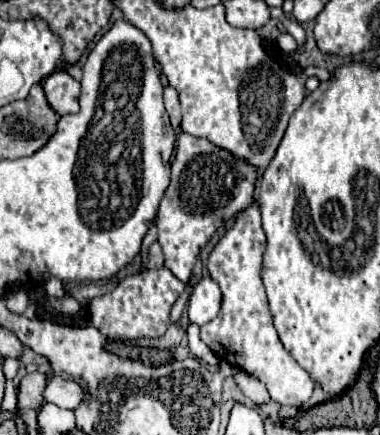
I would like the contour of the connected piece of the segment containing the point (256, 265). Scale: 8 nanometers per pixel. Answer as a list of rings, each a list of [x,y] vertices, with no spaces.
[[[255,202],[237,216],[231,230],[227,230],[227,234],[217,242],[217,246],[213,248],[213,252],[209,256],[207,268],[209,268],[211,278],[221,286],[223,304],[221,304],[221,310],[219,310],[217,318],[213,318],[211,322],[201,326],[201,340],[213,350],[213,354],[221,362],[227,362],[227,364],[231,364],[239,370],[245,370],[247,374],[261,380],[267,386],[267,392],[269,392],[273,402],[277,402],[281,406],[299,408],[299,406],[307,404],[307,400],[311,398],[313,388],[315,388],[315,380],[295,362],[295,358],[283,348],[283,344],[277,336],[277,330],[273,326],[273,316],[271,316],[271,310],[269,310],[269,304],[267,304],[265,288],[263,288],[263,282],[261,282],[263,254],[265,254],[265,232],[261,228],[259,204]]]

